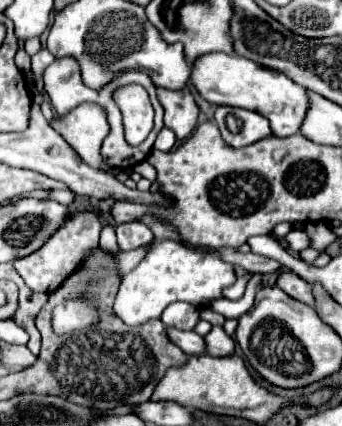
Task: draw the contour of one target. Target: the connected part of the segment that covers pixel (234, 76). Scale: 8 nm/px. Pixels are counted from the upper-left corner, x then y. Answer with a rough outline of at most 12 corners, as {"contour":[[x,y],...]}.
{"contour":[[211,52],[191,66],[207,102],[299,132],[307,92],[277,70]]}

